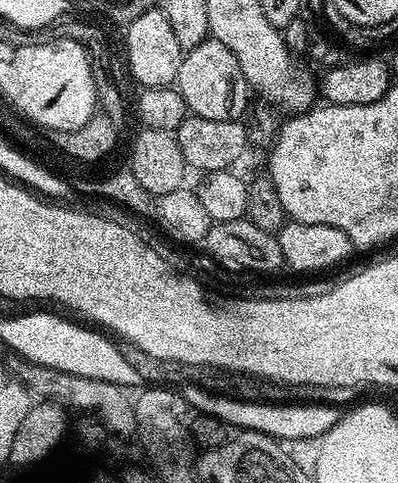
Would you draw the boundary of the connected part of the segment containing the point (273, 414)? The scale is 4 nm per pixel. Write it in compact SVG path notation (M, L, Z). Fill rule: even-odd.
M186 385L182 389L182 396L189 406L198 413L210 415L221 423L239 430L262 432L276 440L285 439L320 439L336 422L341 420L342 413L338 407L325 404L270 404L247 403L232 400L229 397L213 396L203 391L197 385Z

